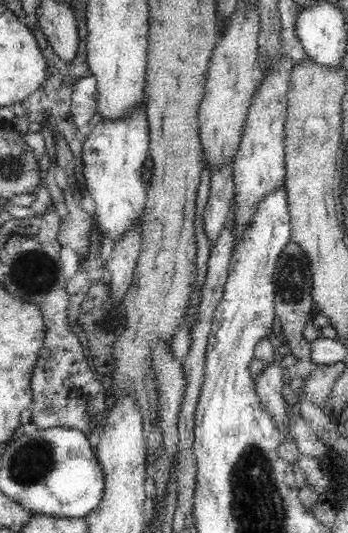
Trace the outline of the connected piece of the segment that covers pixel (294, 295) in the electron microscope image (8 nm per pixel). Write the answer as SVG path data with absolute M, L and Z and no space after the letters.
M289 241L283 249L284 262L278 263L275 267L274 290L275 290L275 316L280 319L283 333L287 337L287 345L291 348L290 353L294 355L297 362L294 365L293 374L300 375L306 379L312 371L316 371L318 364L312 361L311 345L302 337L306 322L310 320L310 311L314 308L311 298L312 292L312 271L309 259L303 254L300 246Z

